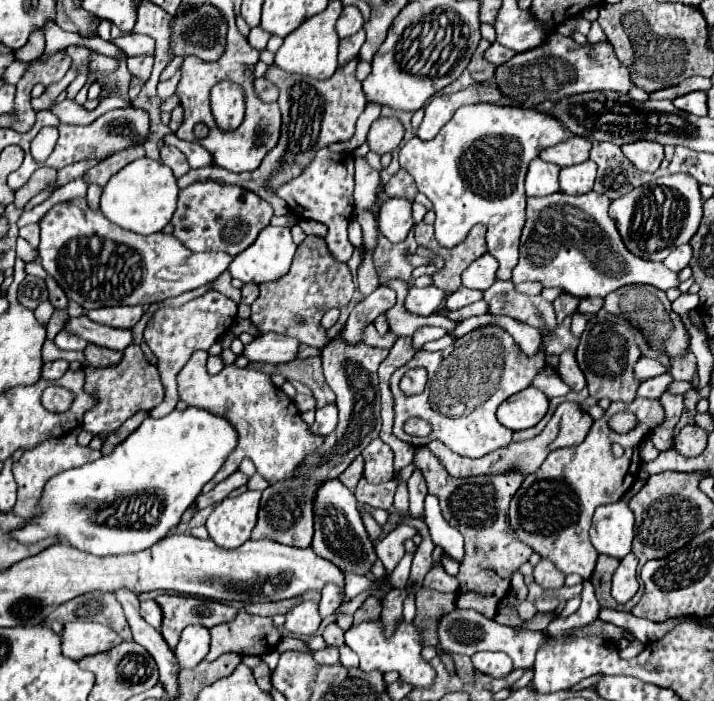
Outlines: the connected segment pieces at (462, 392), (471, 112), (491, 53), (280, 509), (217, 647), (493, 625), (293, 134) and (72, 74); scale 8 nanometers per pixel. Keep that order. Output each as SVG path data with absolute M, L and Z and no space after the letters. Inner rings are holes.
M481 326L455 340L453 346L441 352L419 350L415 358L407 366L399 368L391 378L391 392L395 396L393 434L399 440L417 448L429 444L431 440L441 440L453 452L467 458L481 458L497 448L507 446L513 432L499 424L499 420L495 418L495 410L503 400L531 386L533 378L545 368L545 334L547 330L543 328L541 350L531 358L523 350L519 350L513 336L501 326ZM417 366L429 370L429 382L421 394L407 396L399 388L397 378L403 378L409 368ZM411 416L427 420L433 426L433 432L427 438L407 436L403 432L403 424Z
M471 104L463 106L455 112L451 122L439 130L439 134L423 142L419 138L411 138L399 150L399 164L405 168L415 184L417 190L423 192L431 202L437 214L435 220L435 238L441 246L453 248L469 233L471 226L485 224L487 228L488 253L499 263L497 280L511 280L511 270L519 259L519 236L525 224L525 172L533 158L539 156L541 150L555 146L571 138L573 134L565 130L555 118L535 112L531 108L509 108L509 106L495 106L495 104Z
M495 42L495 44L491 44L491 48L485 52L485 58L487 58L491 64L499 66L499 64L505 64L507 60L511 60L513 54L515 54L515 52L511 52L509 48L503 48L499 42Z
M335 338L329 346L321 350L323 360L323 374L331 390L337 394L337 410L339 410L339 424L337 428L325 438L323 448L319 452L311 452L303 466L295 470L295 476L281 480L279 484L271 484L263 490L259 520L251 534L253 540L267 538L287 546L307 548L313 538L313 500L319 484L327 480L339 478L341 472L363 452L363 448L379 436L381 430L381 416L379 416L379 380L377 368L387 358L389 350L371 348L365 344L349 346L341 338Z
M241 608L235 620L211 628L211 650L205 660L213 662L225 652L263 656L275 650L281 636L281 630L273 624L271 618L253 616Z
M455 608L451 614L443 616L443 620L439 624L439 640L441 640L441 646L445 650L455 652L455 654L473 656L475 652L483 652L483 650L505 652L513 660L515 668L525 670L529 666L533 666L533 662L535 662L533 658L537 654L537 648L545 642L545 634L543 632L529 632L529 630L515 632L515 628L503 626L503 624L495 622L495 620L489 620L489 618L481 616L475 610L459 610L459 608Z
M349 60L343 68L339 68L331 78L327 80L315 80L299 74L287 74L277 66L271 66L267 72L267 80L275 82L279 86L279 106L283 114L283 126L281 126L281 138L279 144L269 152L269 156L263 160L263 164L245 174L231 174L219 166L211 165L199 169L191 169L185 176L177 180L179 188L187 188L193 182L205 182L205 180L215 180L221 184L235 184L247 190L253 190L261 198L265 198L277 216L285 216L289 212L285 200L277 198L273 192L289 182L291 178L299 176L303 168L309 164L309 160L315 156L315 152L323 146L329 146L329 142L345 142L355 134L355 122L359 114L365 108L363 102L363 86L355 78L355 68L359 60Z
M71 66L67 74L59 82L46 87L44 93L38 98L32 98L31 105L35 111L46 109L55 104L56 98L66 90L72 81L77 77L77 67Z

